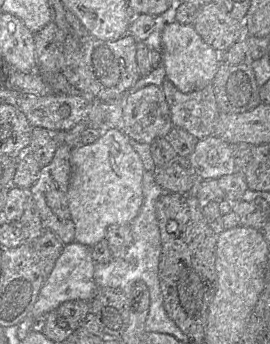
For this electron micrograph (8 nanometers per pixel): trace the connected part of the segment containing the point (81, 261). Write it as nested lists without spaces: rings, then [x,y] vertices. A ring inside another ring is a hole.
[[[76,241],[64,245],[53,270],[45,279],[38,298],[28,315],[37,318],[40,315],[48,314],[55,311],[66,301],[90,301],[99,288],[94,281],[94,264],[90,247]]]

